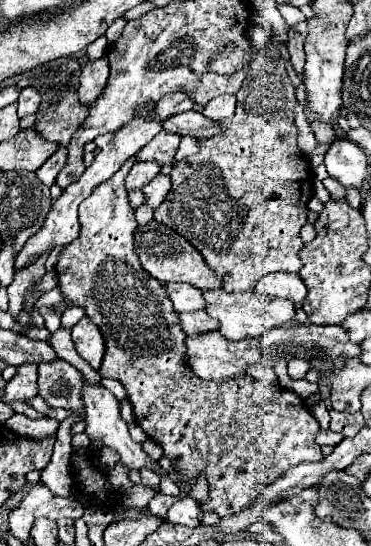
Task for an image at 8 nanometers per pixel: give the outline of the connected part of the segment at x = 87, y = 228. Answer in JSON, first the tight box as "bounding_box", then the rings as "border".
{"bounding_box":[55,158,323,518],"border":[[[129,158],[127,164],[117,170],[117,174],[113,174],[107,182],[101,182],[91,192],[91,196],[81,202],[81,234],[77,240],[65,246],[57,262],[59,288],[65,300],[55,308],[63,312],[69,306],[85,306],[87,318],[101,328],[107,344],[101,376],[115,378],[125,386],[127,398],[133,406],[135,422],[151,440],[163,446],[165,456],[173,462],[173,470],[181,484],[193,484],[199,474],[207,478],[209,498],[205,504],[199,504],[201,516],[205,512],[215,512],[219,518],[227,518],[239,510],[245,510],[271,482],[281,478],[291,466],[323,460],[321,448],[315,442],[319,424],[305,402],[295,392],[285,390],[279,384],[259,382],[249,376],[239,376],[223,382],[201,380],[195,378],[191,370],[187,370],[185,334],[177,322],[177,312],[165,296],[163,284],[151,278],[139,266],[139,258],[133,250],[133,230],[137,228],[137,220],[127,200],[123,182],[133,164],[137,164],[137,158]]]}

